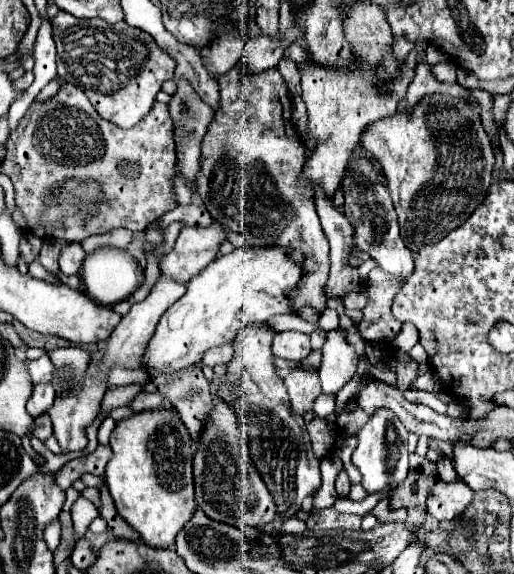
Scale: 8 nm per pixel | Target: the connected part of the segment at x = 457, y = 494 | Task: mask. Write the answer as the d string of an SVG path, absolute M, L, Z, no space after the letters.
M460 479L452 481L452 483L438 481L438 485L432 487L432 491L428 495L426 507L434 519L452 521L454 517L462 515L468 509L472 499L474 499L474 491L464 481L460 481Z

